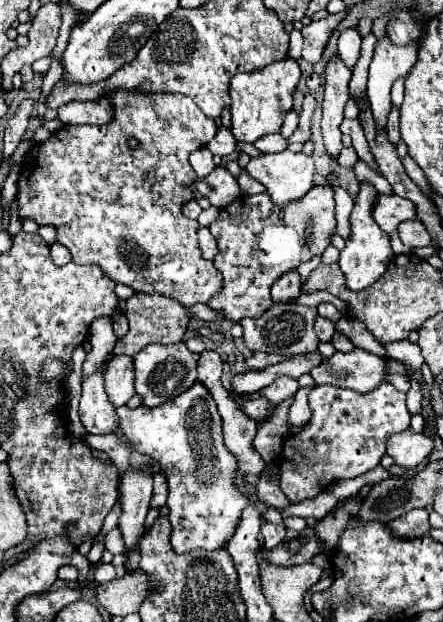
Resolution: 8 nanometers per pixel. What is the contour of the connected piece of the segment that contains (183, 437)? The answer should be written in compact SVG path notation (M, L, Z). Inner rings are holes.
M194 382L190 390L160 404L156 408L140 406L136 410L128 406L116 408L120 420L120 432L130 440L130 446L154 458L168 478L168 520L172 524L172 548L178 554L188 550L224 548L232 538L240 514L246 508L246 498L236 490L236 458L228 452L222 440L222 422L216 410L216 402Z

